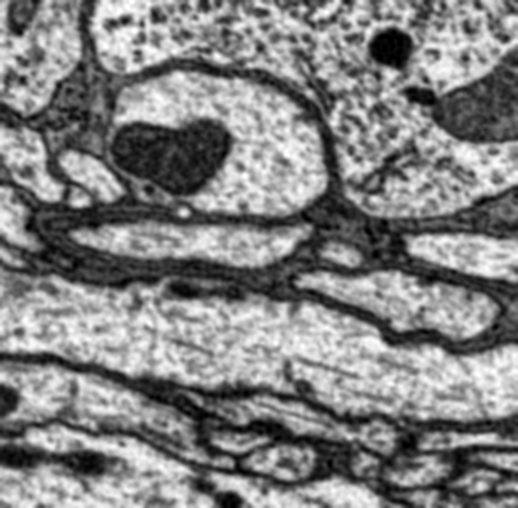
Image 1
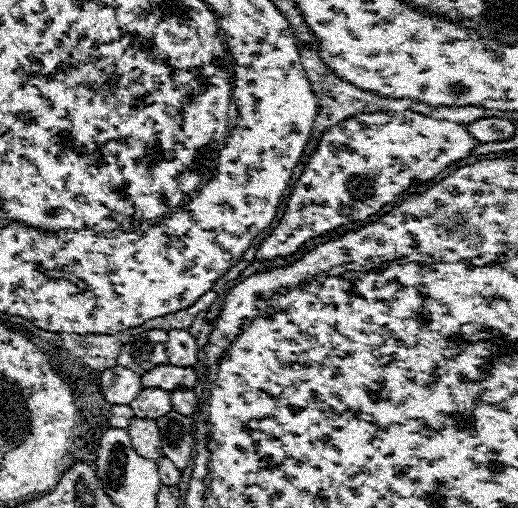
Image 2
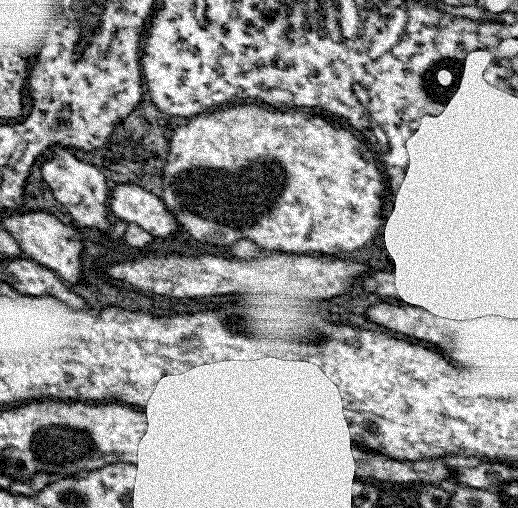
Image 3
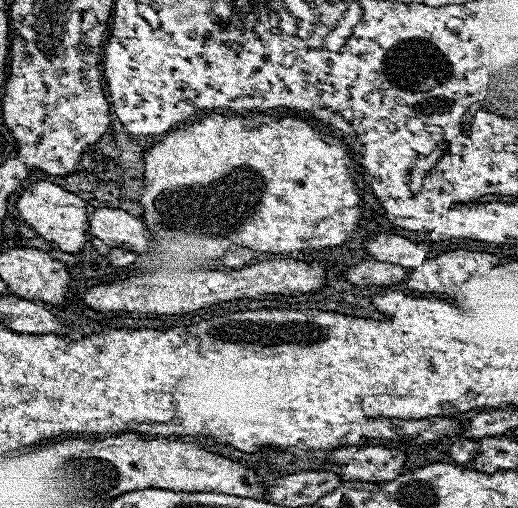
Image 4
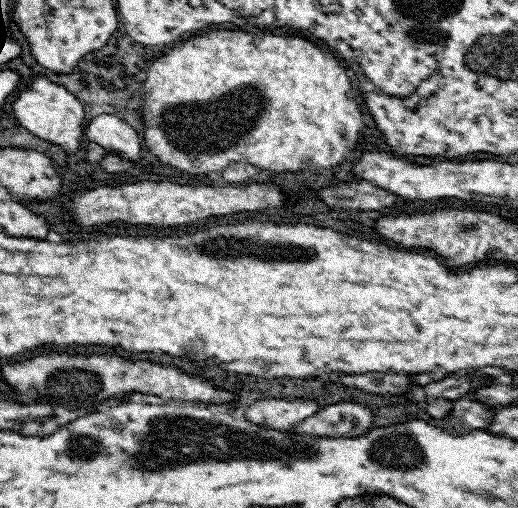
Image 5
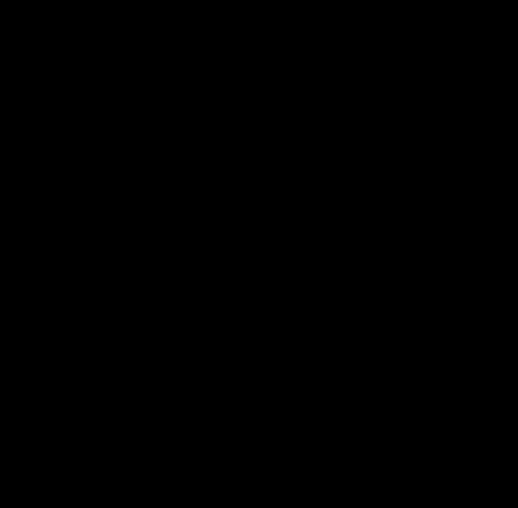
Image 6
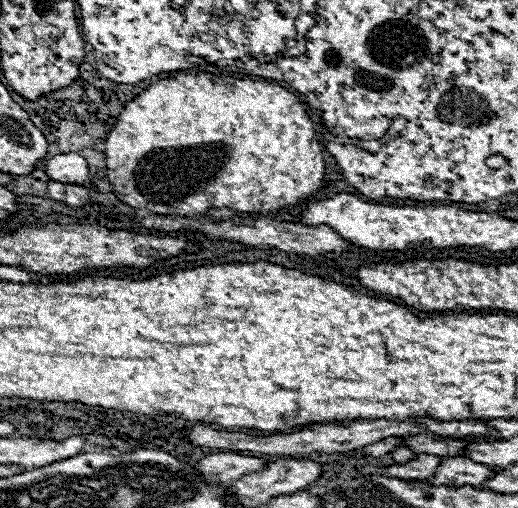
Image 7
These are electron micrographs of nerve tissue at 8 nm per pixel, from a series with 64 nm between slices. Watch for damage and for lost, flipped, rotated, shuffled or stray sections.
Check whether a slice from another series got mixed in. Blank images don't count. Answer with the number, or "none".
2

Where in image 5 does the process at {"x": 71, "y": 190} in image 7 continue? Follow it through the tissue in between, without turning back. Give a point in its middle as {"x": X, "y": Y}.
{"x": 112, "y": 163}

